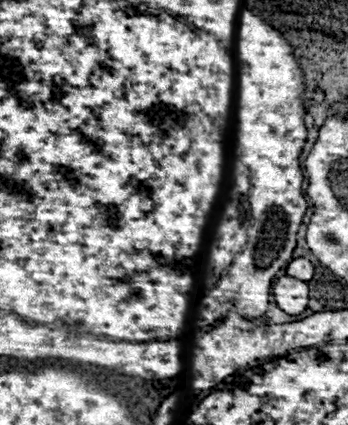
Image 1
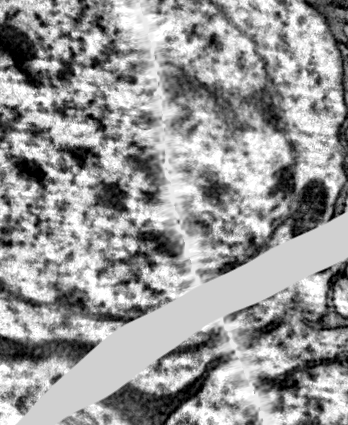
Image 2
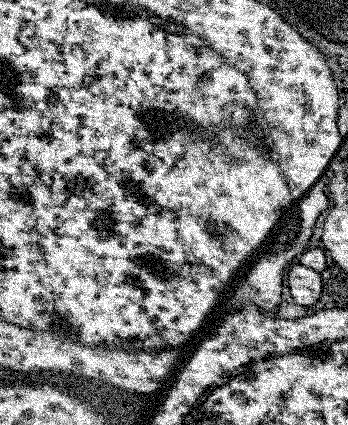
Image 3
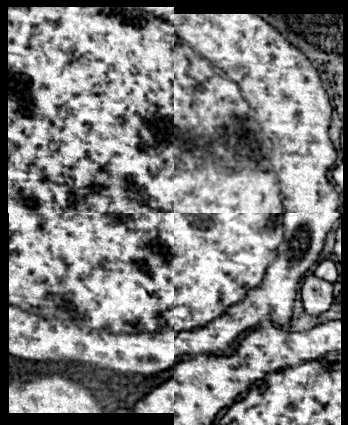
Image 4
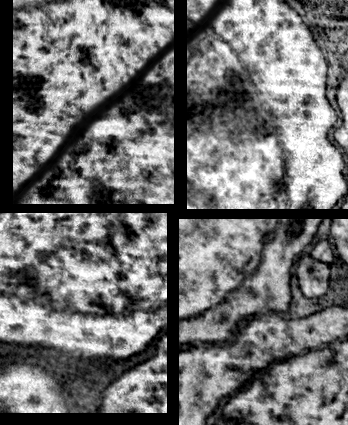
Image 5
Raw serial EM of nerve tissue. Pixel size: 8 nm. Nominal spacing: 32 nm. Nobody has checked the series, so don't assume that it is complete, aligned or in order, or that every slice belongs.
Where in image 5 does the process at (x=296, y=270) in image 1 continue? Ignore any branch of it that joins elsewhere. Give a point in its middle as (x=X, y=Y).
(x=323, y=252)

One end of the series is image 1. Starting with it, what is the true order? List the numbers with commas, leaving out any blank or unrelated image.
1, 2, 3, 4, 5

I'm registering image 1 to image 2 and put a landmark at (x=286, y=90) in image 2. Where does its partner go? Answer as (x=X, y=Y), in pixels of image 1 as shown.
(x=246, y=113)

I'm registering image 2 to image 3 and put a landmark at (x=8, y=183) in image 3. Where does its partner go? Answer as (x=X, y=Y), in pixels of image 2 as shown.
(x=20, y=158)

